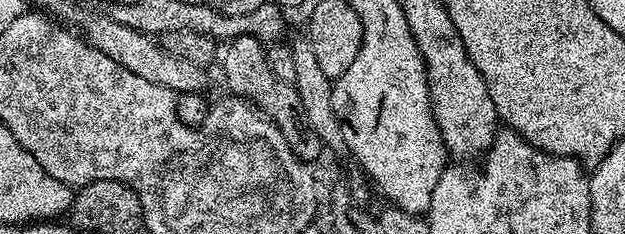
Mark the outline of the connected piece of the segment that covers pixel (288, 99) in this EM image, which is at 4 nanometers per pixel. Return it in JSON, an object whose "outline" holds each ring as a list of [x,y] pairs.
{"outline":[[[237,36],[222,49],[221,64],[223,60],[223,80],[228,84],[234,95],[242,96],[251,101],[256,108],[262,110],[281,130],[281,138],[297,154],[297,158],[304,162],[314,162],[325,149],[321,138],[313,134],[313,126],[305,118],[305,110],[301,98],[297,94],[294,83],[282,80],[277,73],[271,69],[267,61],[267,52],[264,41],[255,36]]]}

